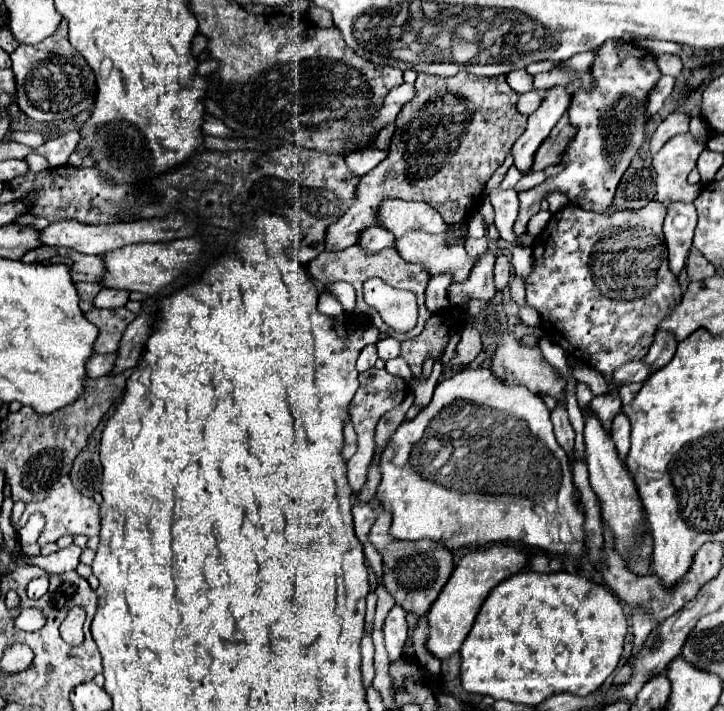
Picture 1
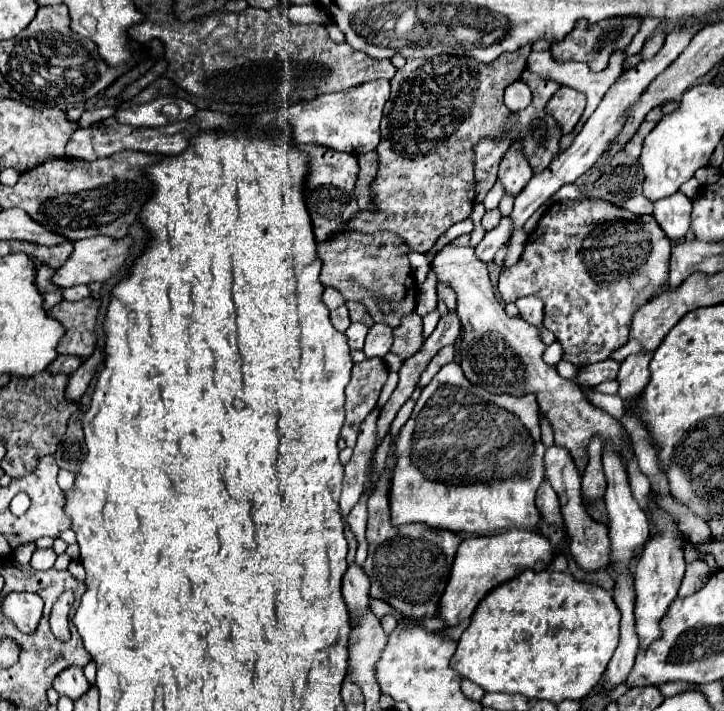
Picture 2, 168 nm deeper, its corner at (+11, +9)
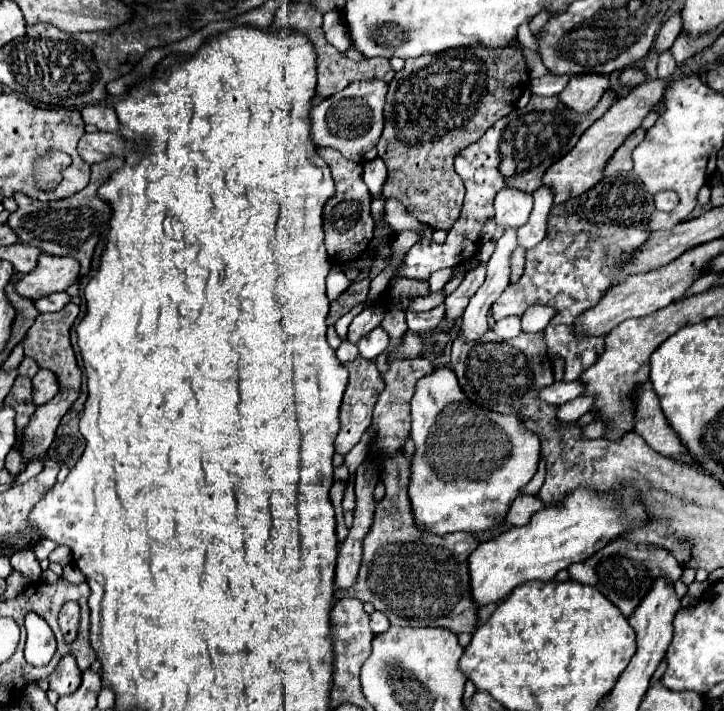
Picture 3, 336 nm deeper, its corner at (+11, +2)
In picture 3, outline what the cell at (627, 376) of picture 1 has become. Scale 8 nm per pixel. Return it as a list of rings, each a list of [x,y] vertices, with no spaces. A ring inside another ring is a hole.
[[[560,380],[560,382],[554,382],[552,386],[546,386],[546,390],[540,392],[540,398],[544,402],[548,402],[548,404],[560,406],[560,404],[572,400],[572,398],[582,396],[584,390],[586,390],[586,384],[582,380],[576,380],[576,382],[564,382],[564,380]]]

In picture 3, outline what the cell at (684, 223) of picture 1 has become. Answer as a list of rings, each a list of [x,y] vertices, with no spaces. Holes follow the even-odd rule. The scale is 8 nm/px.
[[[660,192],[654,196],[654,202],[656,202],[656,210],[666,210],[666,212],[672,212],[676,208],[676,202],[680,198],[674,194],[674,192]]]

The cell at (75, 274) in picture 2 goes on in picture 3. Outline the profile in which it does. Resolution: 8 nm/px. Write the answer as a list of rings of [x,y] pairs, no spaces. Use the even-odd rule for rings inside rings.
[[[42,254],[36,270],[26,274],[16,284],[16,290],[26,298],[38,300],[52,292],[64,292],[80,280],[80,262],[76,262],[76,258]]]

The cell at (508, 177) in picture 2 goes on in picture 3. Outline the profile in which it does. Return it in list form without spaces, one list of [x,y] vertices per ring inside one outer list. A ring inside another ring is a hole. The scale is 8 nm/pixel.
[[[504,188],[496,194],[494,200],[496,208],[496,222],[502,224],[504,228],[520,228],[532,210],[532,194],[524,194],[522,190],[512,190]]]

